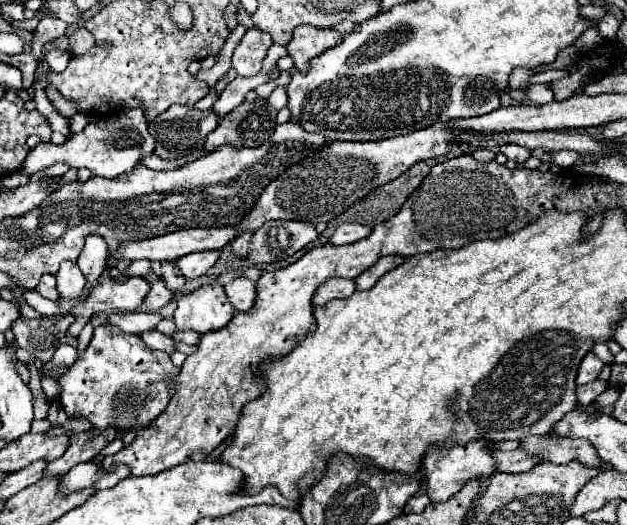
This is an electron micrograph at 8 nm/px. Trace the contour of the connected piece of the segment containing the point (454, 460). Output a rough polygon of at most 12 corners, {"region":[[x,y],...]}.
{"region":[[485,439],[421,461],[433,503],[447,501],[473,477],[491,477],[495,461]]}

